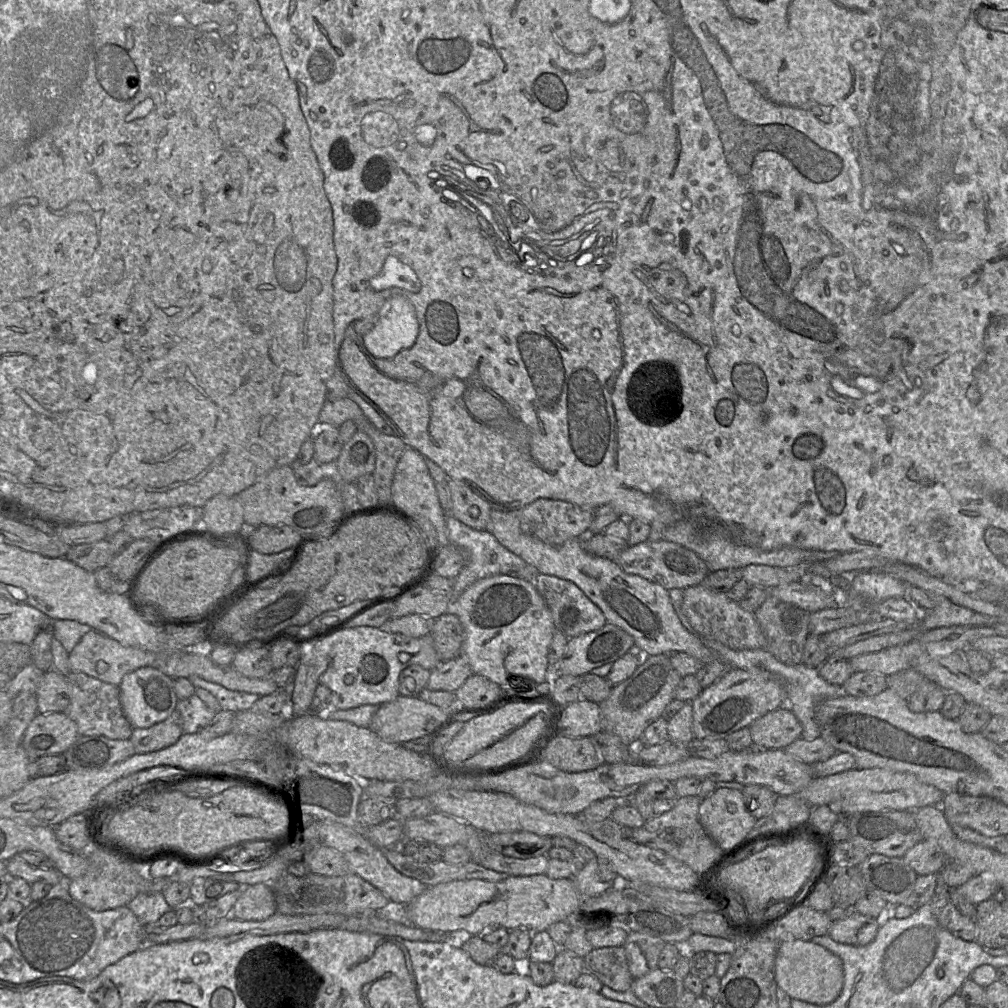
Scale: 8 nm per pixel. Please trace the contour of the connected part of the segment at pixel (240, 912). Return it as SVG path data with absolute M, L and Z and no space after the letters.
M266 883L243 887L241 896L230 910L232 919L244 921L263 921L276 912L272 886Z

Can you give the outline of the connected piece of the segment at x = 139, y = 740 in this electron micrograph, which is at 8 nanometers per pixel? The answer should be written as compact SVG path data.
M176 709L163 721L148 728L133 728L130 740L137 754L158 751L174 744L182 731L182 718Z

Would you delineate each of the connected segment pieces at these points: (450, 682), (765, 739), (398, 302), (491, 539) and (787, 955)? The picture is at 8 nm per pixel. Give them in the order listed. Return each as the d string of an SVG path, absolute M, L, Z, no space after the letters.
M460 654L453 659L440 662L431 670L426 688L429 690L455 692L472 674L467 659Z
M788 705L766 713L749 728L753 744L768 750L784 749L802 735L802 725Z
M405 297L390 298L380 309L378 320L364 336L364 345L368 352L378 358L393 358L406 348L410 348L419 333L419 322L413 304Z
M446 515L446 527L449 543L465 551L467 554L467 564L454 580L450 601L456 601L470 585L482 578L494 575L515 574L526 565L523 559L502 546L495 536L486 530L478 531L472 529L451 515Z
M796 939L778 942L775 981L779 989L791 999L827 1005L835 1001L842 991L844 983L842 961L837 955L811 941Z

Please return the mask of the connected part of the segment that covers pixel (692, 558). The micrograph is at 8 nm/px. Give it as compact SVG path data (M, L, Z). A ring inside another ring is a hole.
M661 539L646 540L636 545L628 545L616 561L628 574L639 575L667 590L685 589L699 585L710 573L706 563L692 550L679 544Z

